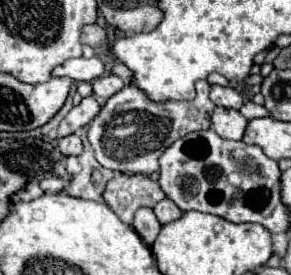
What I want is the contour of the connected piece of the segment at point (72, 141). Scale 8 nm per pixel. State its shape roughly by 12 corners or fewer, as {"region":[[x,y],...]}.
{"region":[[77,134],[59,140],[65,156],[81,154],[81,138]]}

